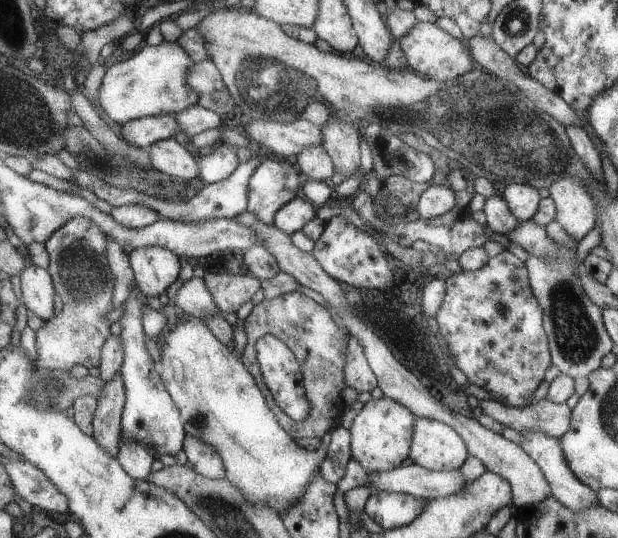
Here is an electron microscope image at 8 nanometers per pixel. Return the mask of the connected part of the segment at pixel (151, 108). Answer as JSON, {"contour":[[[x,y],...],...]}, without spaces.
{"contour":[[[177,43],[146,45],[134,56],[117,64],[108,64],[102,79],[98,102],[118,124],[150,115],[175,114],[196,104],[198,95],[188,86],[186,73],[193,60]]]}

